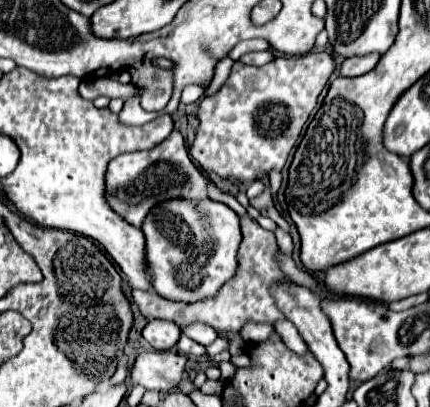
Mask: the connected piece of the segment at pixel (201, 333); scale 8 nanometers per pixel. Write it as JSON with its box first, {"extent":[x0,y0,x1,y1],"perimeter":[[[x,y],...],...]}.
{"extent":[182,323,218,347],"perimeter":[[[192,323],[190,327],[184,327],[184,329],[182,329],[182,333],[184,333],[184,335],[188,335],[190,339],[194,339],[196,343],[204,345],[204,347],[208,347],[208,345],[218,337],[218,333],[216,333],[212,327],[202,325],[202,323]]]}

